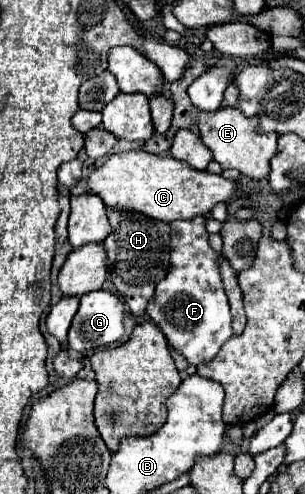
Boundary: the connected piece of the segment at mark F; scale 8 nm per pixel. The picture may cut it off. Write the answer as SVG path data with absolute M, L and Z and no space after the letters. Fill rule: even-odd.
M204 216L170 222L170 230L170 274L156 284L156 292L150 298L146 314L164 332L170 346L180 352L188 364L198 366L214 358L220 346L232 336L232 318L220 276L222 256L208 244Z

